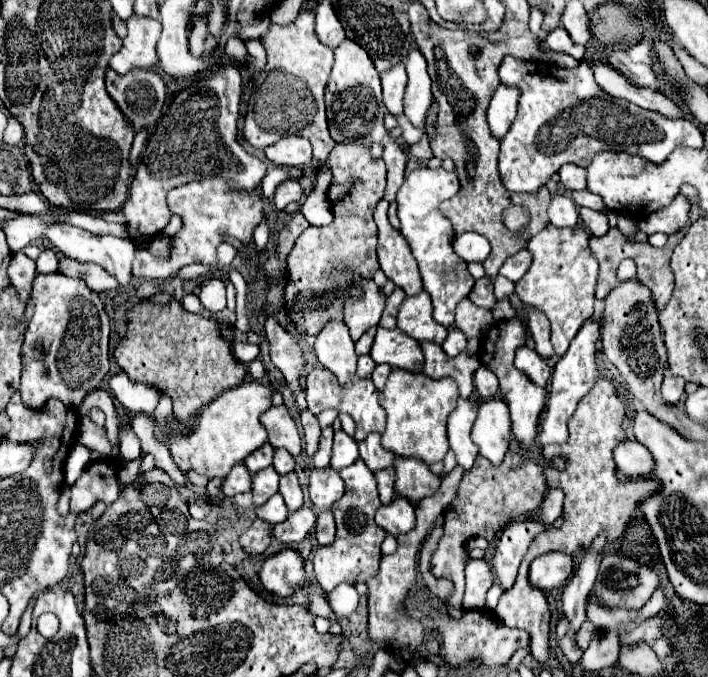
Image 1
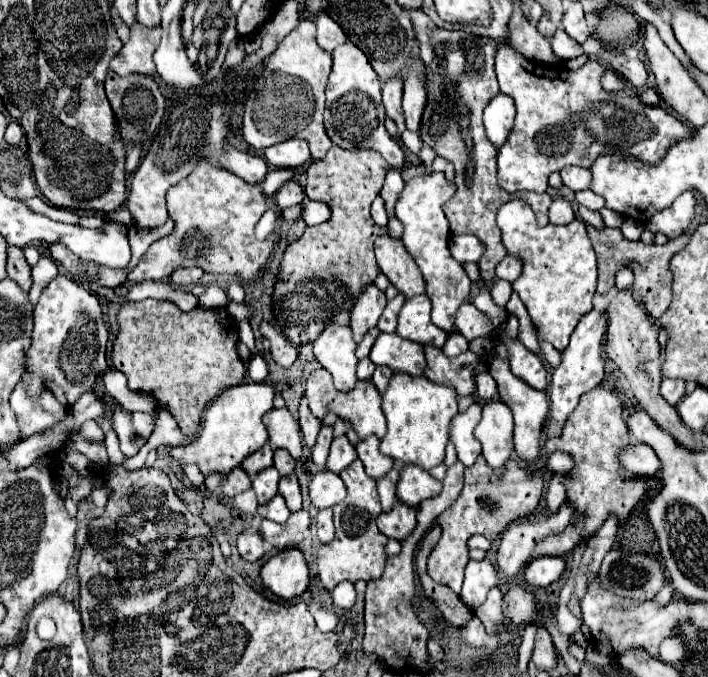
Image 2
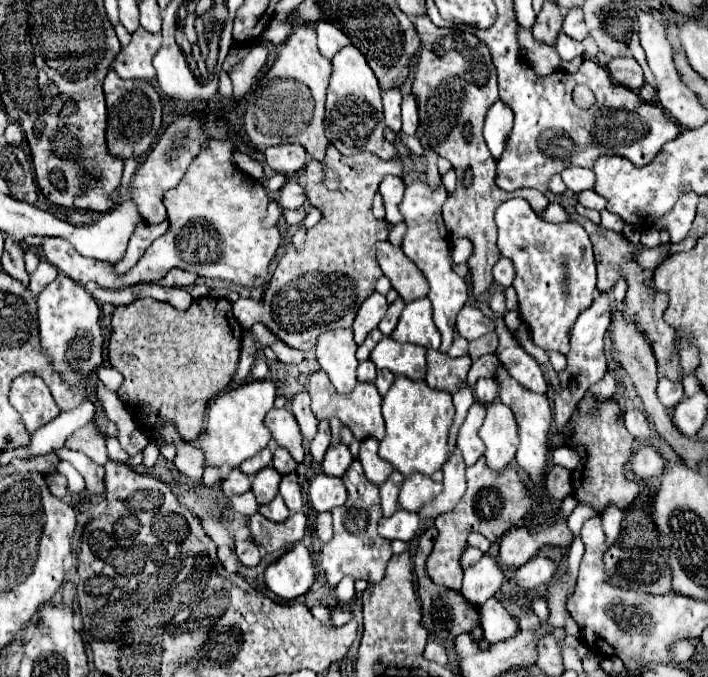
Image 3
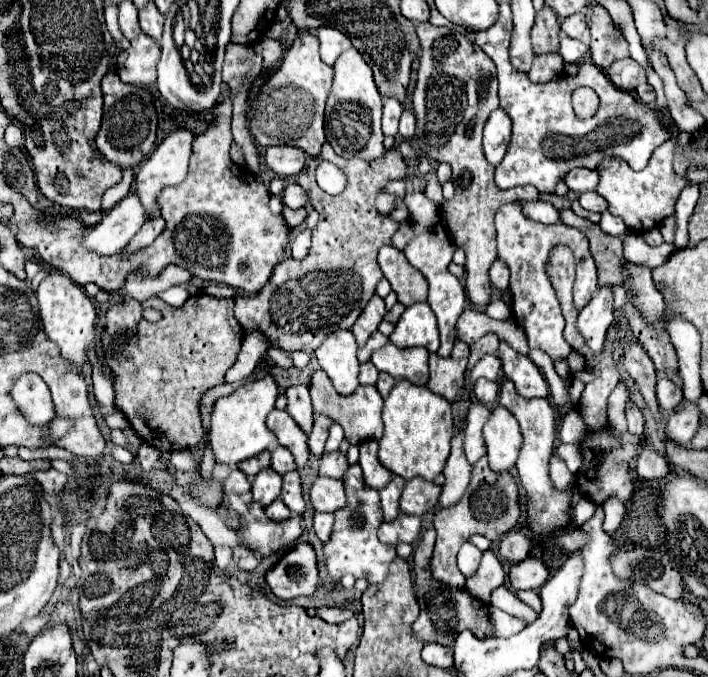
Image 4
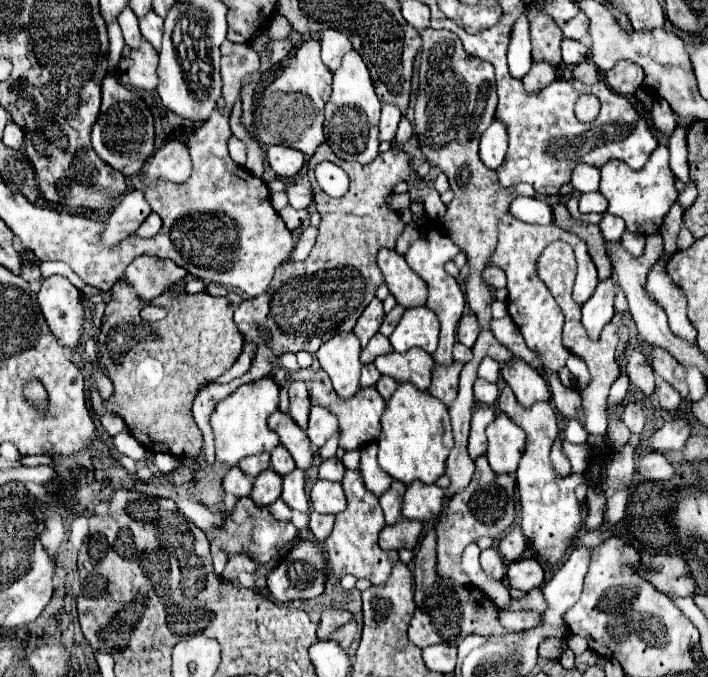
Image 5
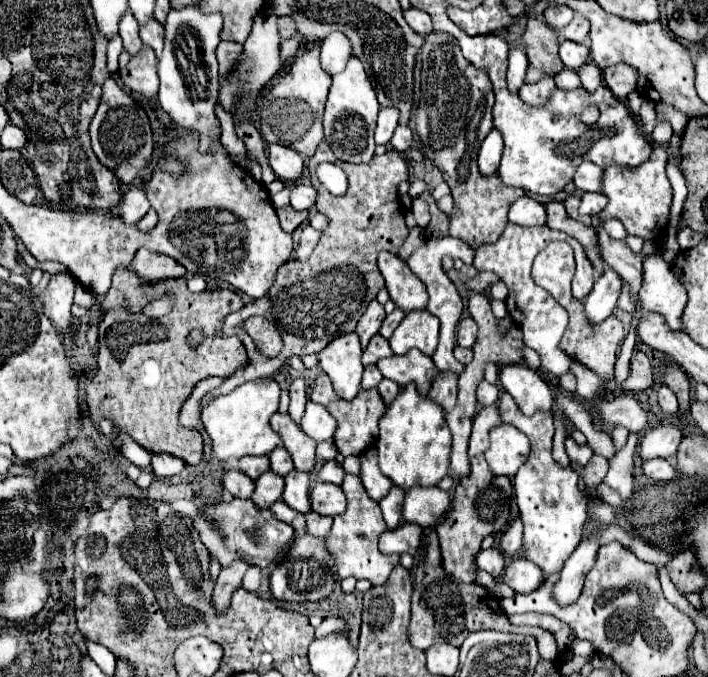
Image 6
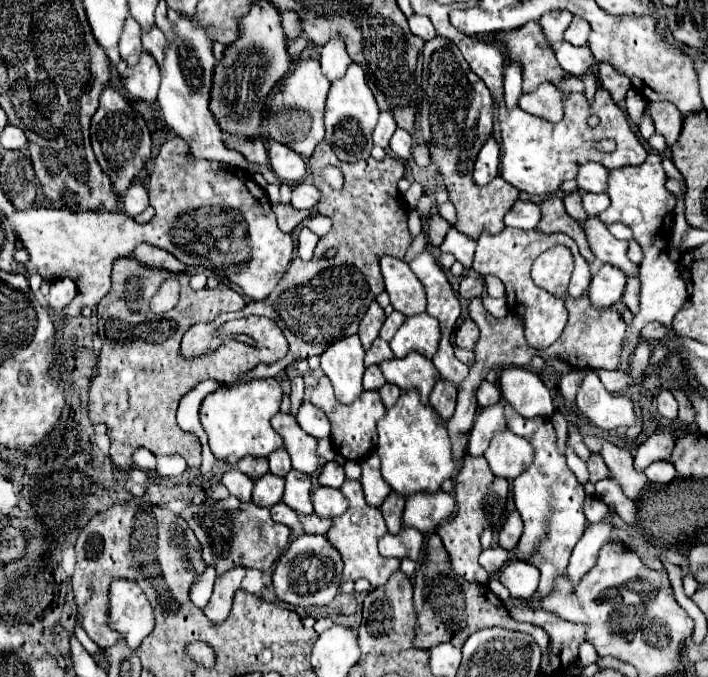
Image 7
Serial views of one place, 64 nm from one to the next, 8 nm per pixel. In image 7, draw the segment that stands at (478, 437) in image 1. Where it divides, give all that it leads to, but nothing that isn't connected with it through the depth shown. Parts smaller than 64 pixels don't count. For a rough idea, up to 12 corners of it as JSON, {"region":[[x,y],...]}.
{"region":[[496,432],[484,458],[492,474],[514,480],[530,466],[532,444]]}

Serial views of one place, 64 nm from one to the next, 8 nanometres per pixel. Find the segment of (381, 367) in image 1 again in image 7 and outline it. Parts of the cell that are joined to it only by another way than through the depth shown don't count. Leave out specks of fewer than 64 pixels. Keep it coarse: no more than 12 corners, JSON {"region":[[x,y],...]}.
{"region":[[386,382],[378,392],[386,408],[392,408],[400,396],[398,386]]}

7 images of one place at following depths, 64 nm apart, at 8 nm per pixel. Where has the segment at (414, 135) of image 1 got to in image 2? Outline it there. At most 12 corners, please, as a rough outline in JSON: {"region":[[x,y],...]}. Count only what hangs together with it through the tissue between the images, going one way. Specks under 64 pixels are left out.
{"region":[[404,130],[404,146],[414,154],[422,148],[418,132]]}

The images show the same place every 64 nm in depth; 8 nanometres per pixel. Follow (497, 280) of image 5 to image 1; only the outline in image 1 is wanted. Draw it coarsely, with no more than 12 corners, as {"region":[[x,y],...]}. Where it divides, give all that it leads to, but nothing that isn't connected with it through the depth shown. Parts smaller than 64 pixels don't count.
{"region":[[532,252],[510,256],[500,272],[518,282],[532,264]]}

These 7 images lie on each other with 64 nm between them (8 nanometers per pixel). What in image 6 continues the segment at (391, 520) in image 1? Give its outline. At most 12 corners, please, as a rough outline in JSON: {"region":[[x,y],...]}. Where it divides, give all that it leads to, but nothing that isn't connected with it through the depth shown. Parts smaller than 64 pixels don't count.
{"region":[[400,524],[380,536],[380,552],[414,554],[422,528]]}

